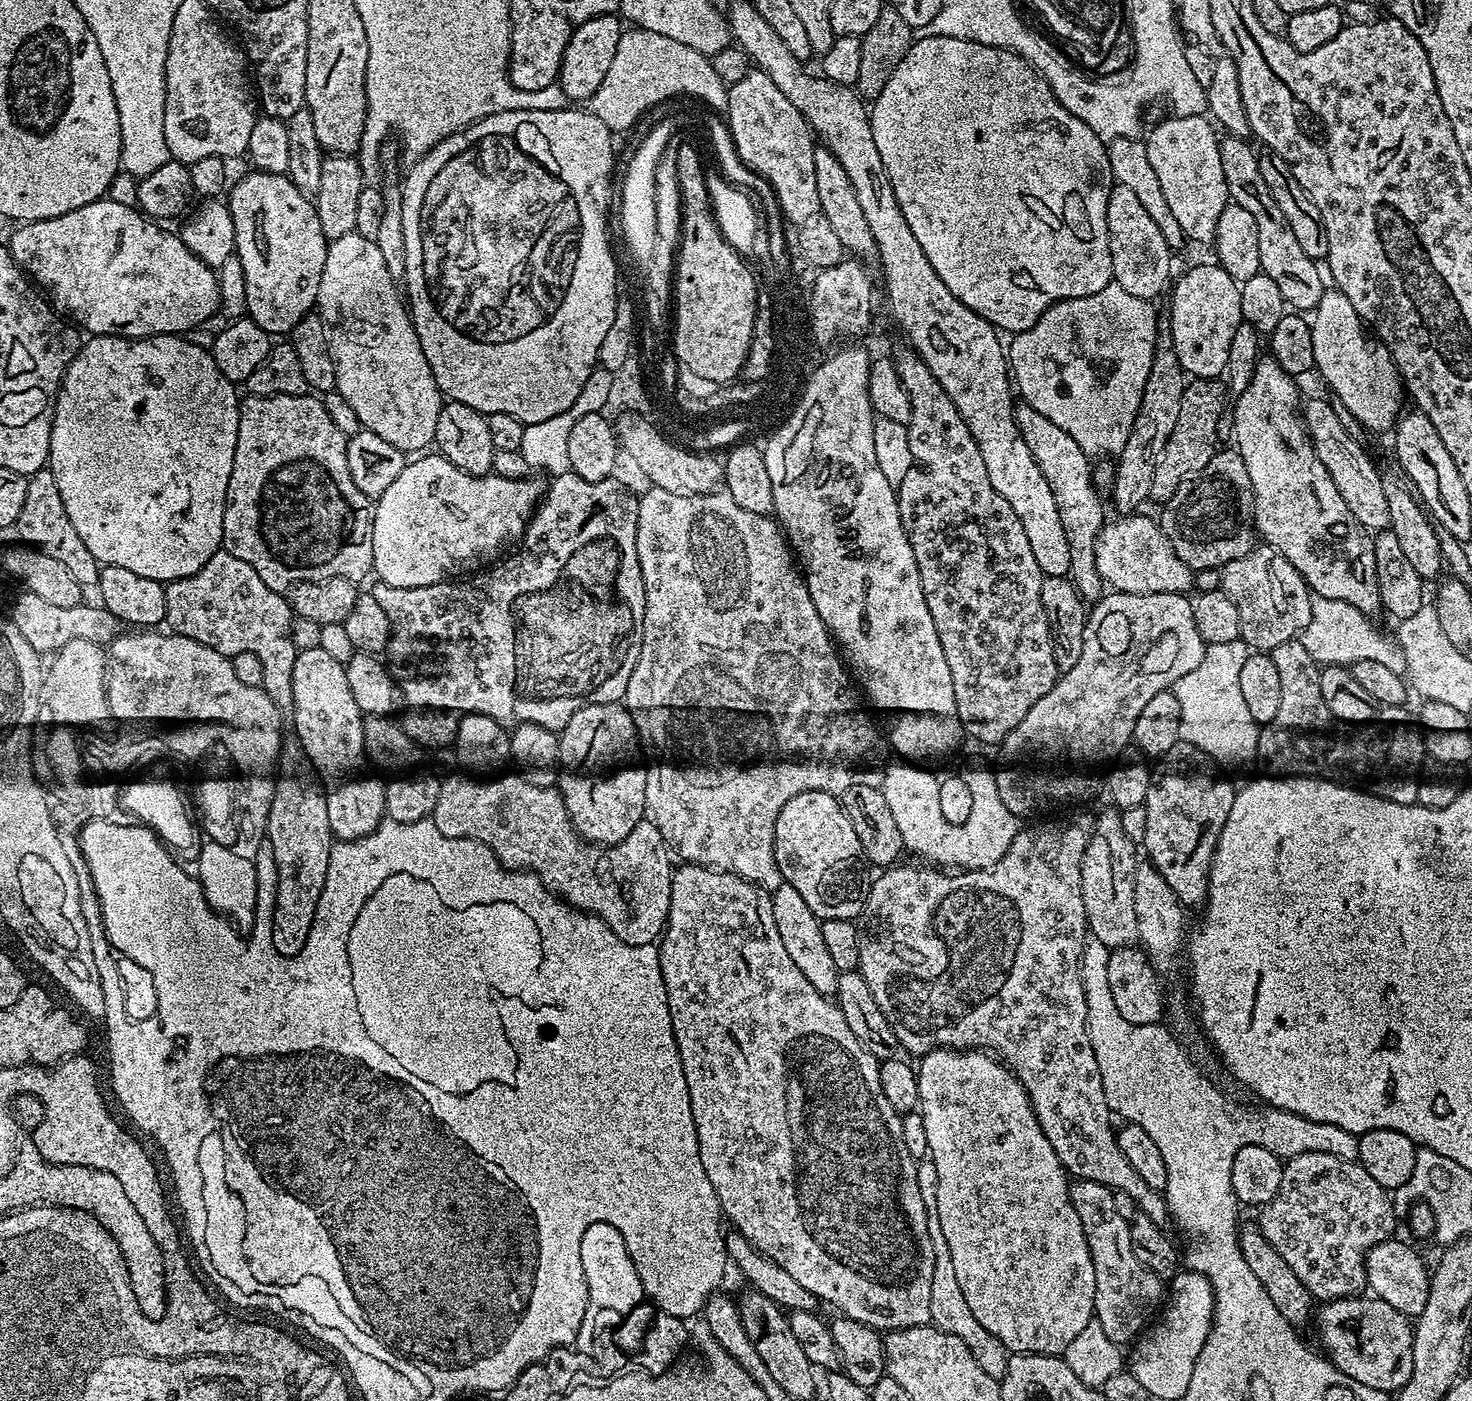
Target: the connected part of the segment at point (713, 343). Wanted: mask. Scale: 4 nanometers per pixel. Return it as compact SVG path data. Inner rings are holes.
M684 142L678 150L678 187L681 190L681 228L674 267L674 316L676 312L674 356L683 367L694 370L699 377L727 384L739 377L751 349L758 307L758 283L756 284L747 262L744 261L747 259L732 248L730 242L726 242L718 226L710 202L706 167L704 168L695 146L690 142Z

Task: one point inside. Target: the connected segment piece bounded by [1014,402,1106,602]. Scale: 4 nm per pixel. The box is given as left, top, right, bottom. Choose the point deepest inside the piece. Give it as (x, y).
(1064, 464)

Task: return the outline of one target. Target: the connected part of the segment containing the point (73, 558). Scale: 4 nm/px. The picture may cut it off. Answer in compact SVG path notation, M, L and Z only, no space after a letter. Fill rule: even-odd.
M45 466L28 477L26 502L22 502L22 514L18 514L14 532L21 536L19 539L25 545L62 562L82 586L94 586L98 582L102 565L94 558L94 554L90 554L86 542L82 542L78 530L74 530L70 517L66 515L62 493L58 490L58 482L54 482L51 468Z

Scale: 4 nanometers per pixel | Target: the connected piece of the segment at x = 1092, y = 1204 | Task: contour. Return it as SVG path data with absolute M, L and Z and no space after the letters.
M1077 1179L1069 1183L1068 1189L1074 1211L1078 1213L1086 1234L1086 1246L1090 1246L1090 1258L1094 1262L1094 1319L1102 1326L1110 1342L1121 1346L1131 1345L1161 1307L1162 1282L1153 1272L1146 1270L1134 1255L1134 1249L1130 1247L1132 1226L1129 1220L1118 1214L1117 1193L1098 1182Z

